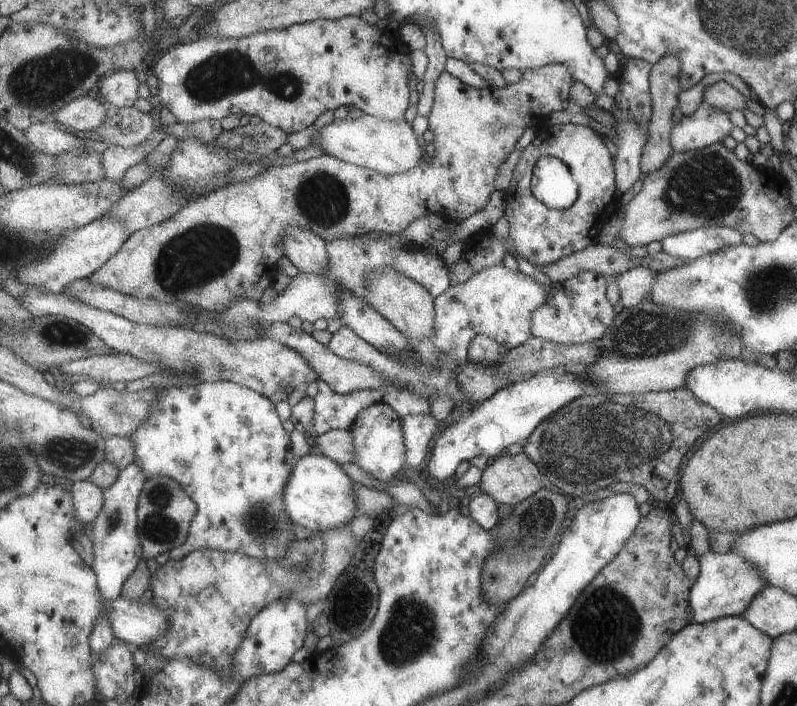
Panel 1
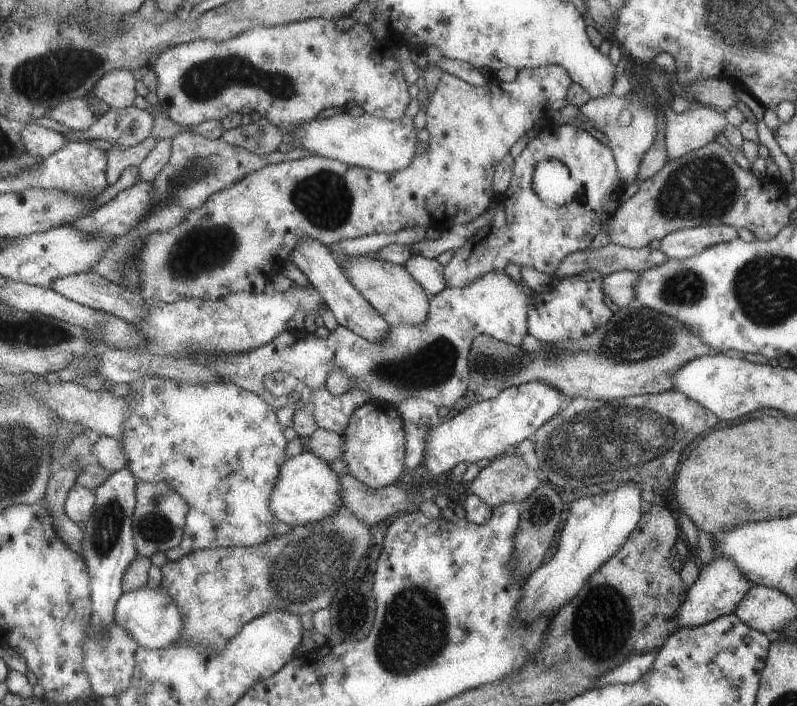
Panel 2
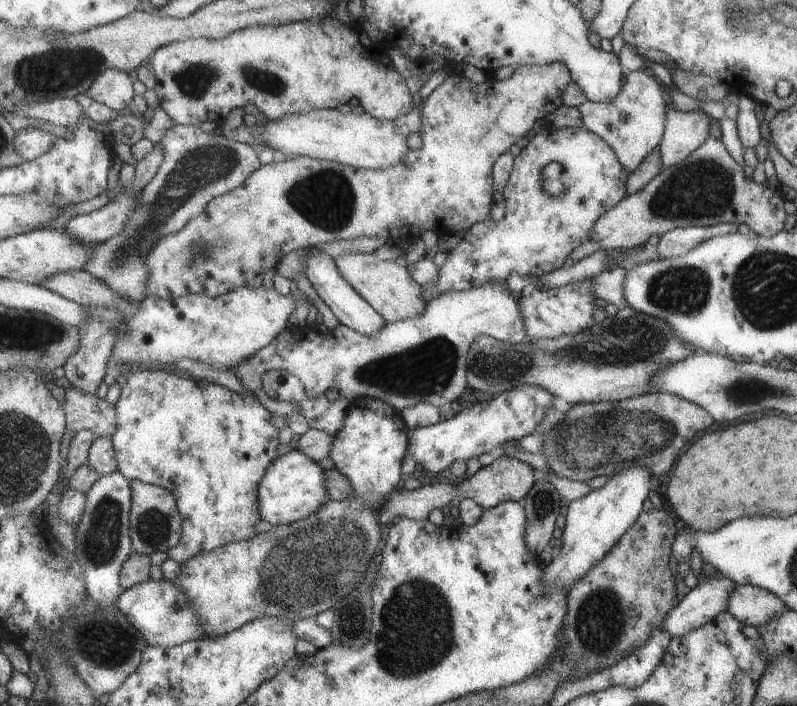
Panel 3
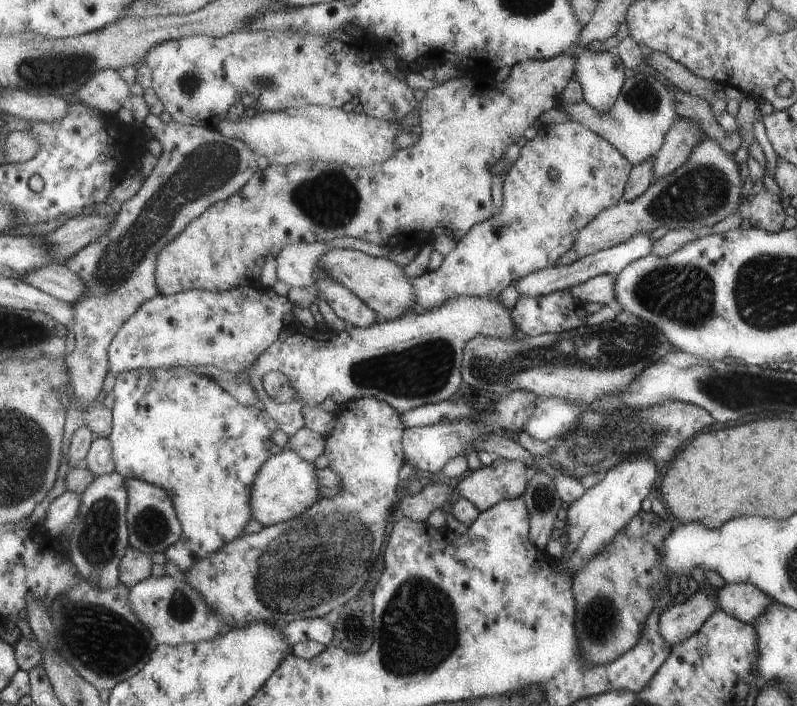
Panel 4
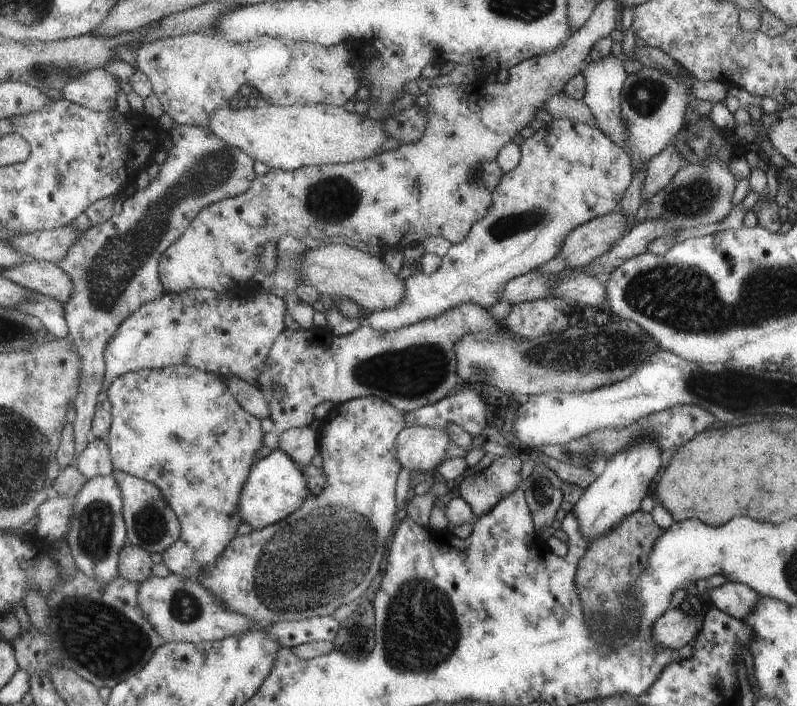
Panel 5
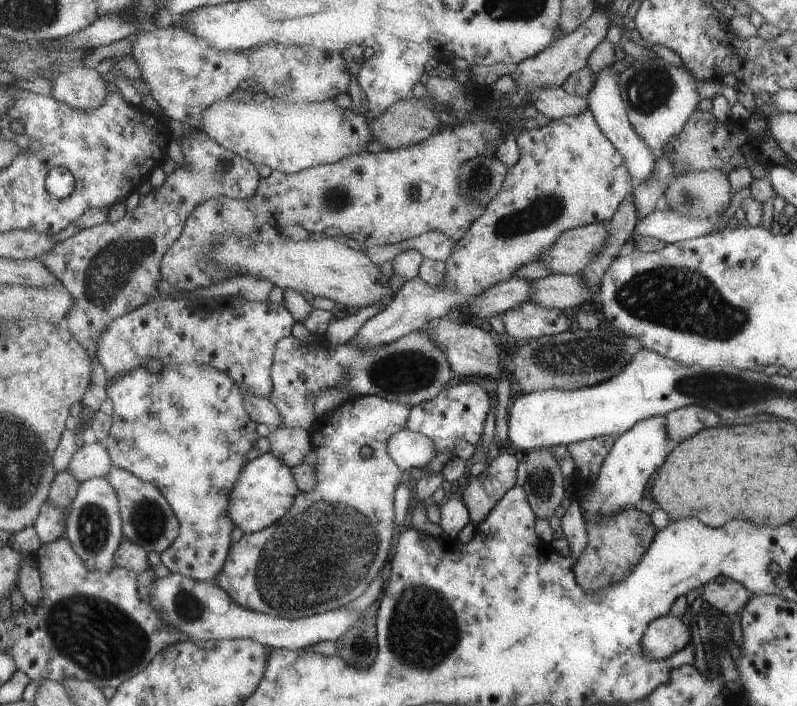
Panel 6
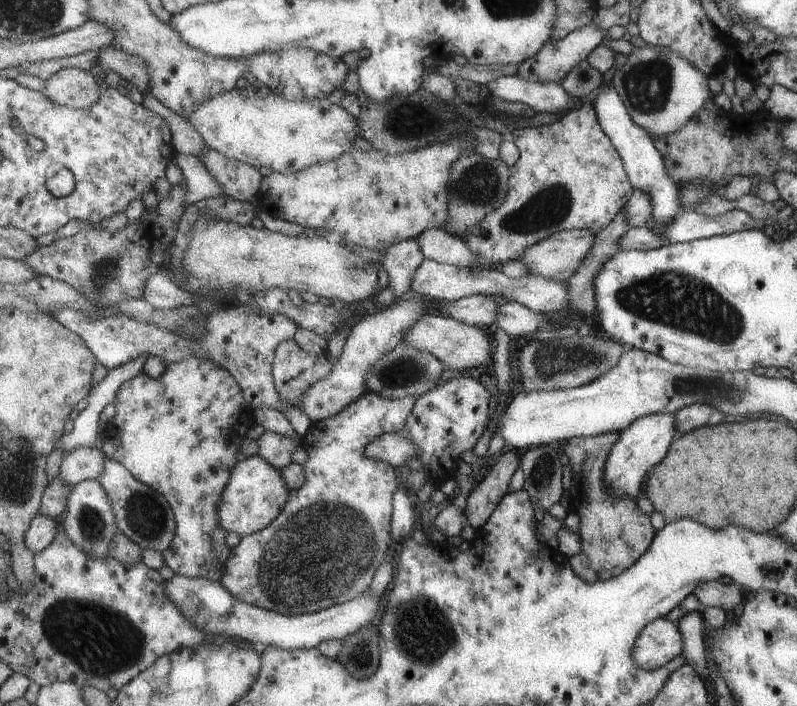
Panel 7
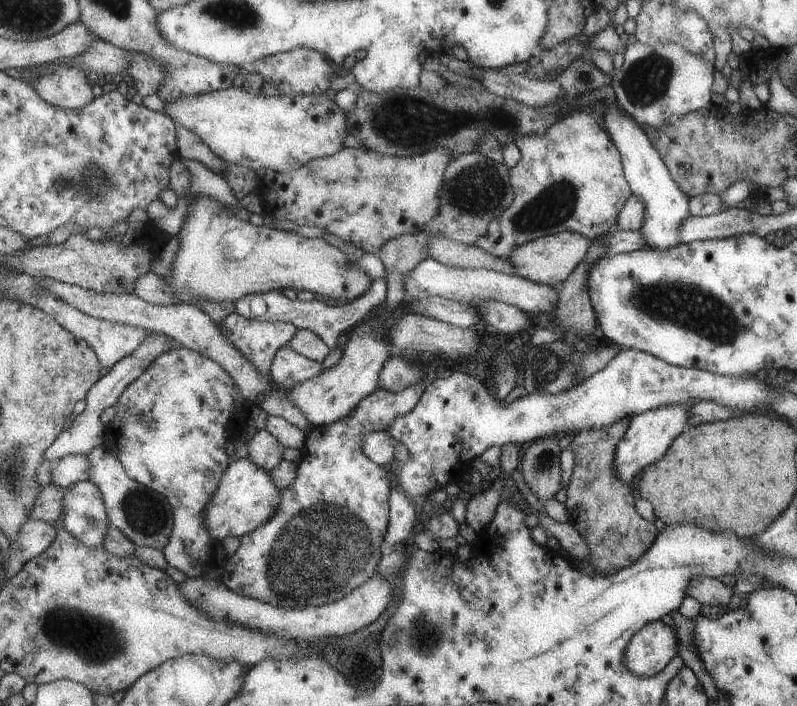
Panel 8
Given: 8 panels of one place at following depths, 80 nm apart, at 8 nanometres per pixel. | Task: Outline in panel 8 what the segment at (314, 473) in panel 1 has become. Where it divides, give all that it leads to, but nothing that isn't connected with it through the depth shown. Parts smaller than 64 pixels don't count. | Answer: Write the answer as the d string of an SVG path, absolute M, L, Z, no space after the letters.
M249 457L233 461L206 510L206 527L214 539L222 540L227 536L240 538L251 534L276 513L282 503L283 491L276 485L270 472Z

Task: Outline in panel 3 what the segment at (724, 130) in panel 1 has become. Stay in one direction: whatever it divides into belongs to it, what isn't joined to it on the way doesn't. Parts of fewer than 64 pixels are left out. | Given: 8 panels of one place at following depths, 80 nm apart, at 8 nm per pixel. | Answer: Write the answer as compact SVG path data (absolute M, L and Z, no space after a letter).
M668 108L664 134L657 146L661 169L680 163L709 136L709 119L701 110L683 112Z

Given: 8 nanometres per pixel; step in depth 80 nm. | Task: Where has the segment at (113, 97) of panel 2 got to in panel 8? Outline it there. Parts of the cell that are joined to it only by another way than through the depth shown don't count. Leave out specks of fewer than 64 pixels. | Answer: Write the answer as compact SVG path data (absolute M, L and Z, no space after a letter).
M77 66L44 74L35 82L35 88L41 98L64 109L79 110L95 99L87 72Z

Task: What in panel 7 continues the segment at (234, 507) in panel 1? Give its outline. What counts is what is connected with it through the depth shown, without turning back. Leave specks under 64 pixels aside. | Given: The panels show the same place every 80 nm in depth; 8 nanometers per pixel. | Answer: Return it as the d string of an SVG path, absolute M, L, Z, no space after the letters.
M189 357L178 363L167 363L165 366L165 372L161 376L151 378L149 374L141 371L135 378L123 383L123 386L118 390L115 397L114 404L117 405L117 416L113 420L113 426L109 426L107 434L109 434L109 440L117 446L115 451L110 452L110 457L124 464L128 469L141 481L149 486L152 486L155 490L158 490L161 494L168 498L170 505L176 514L177 530L176 537L172 540L172 545L163 551L165 562L175 574L185 575L186 577L199 578L211 578L211 580L221 580L225 574L225 567L232 548L227 546L227 532L225 527L222 527L220 521L220 510L218 507L222 502L222 496L225 489L228 488L230 479L232 478L232 470L238 462L241 462L241 454L245 454L245 442L249 442L249 430L253 430L253 424L257 423L257 417L253 414L249 403L251 397L249 393L246 393L240 385L240 382L221 365L216 362L209 361L207 359L200 359L197 357Z

